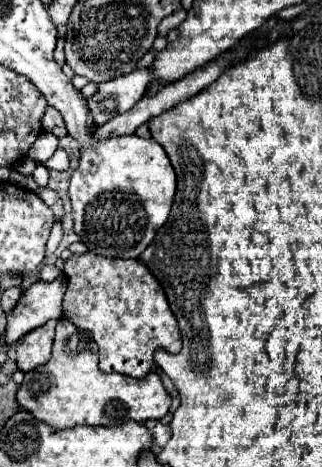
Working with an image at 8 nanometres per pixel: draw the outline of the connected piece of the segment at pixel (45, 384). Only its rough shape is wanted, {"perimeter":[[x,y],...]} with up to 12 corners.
{"perimeter":[[67,318],[25,374],[21,410],[57,430],[161,420],[157,372],[103,374]]}

